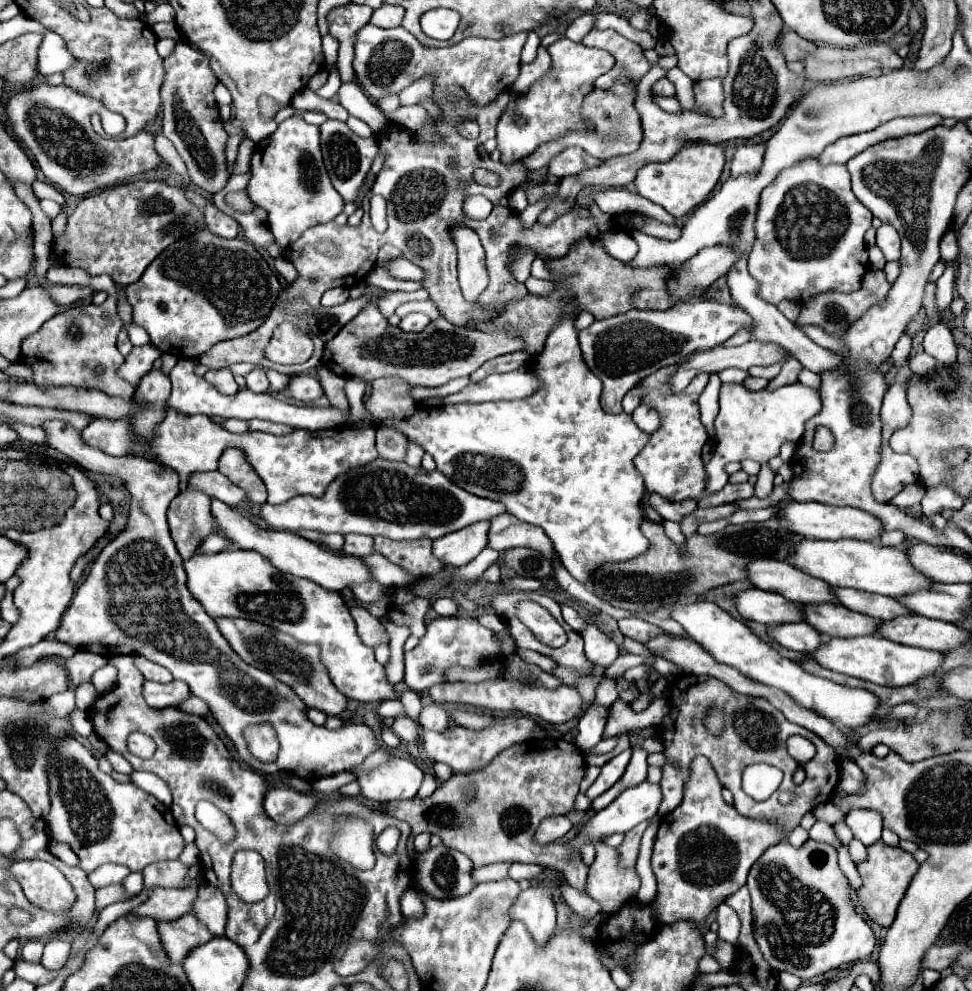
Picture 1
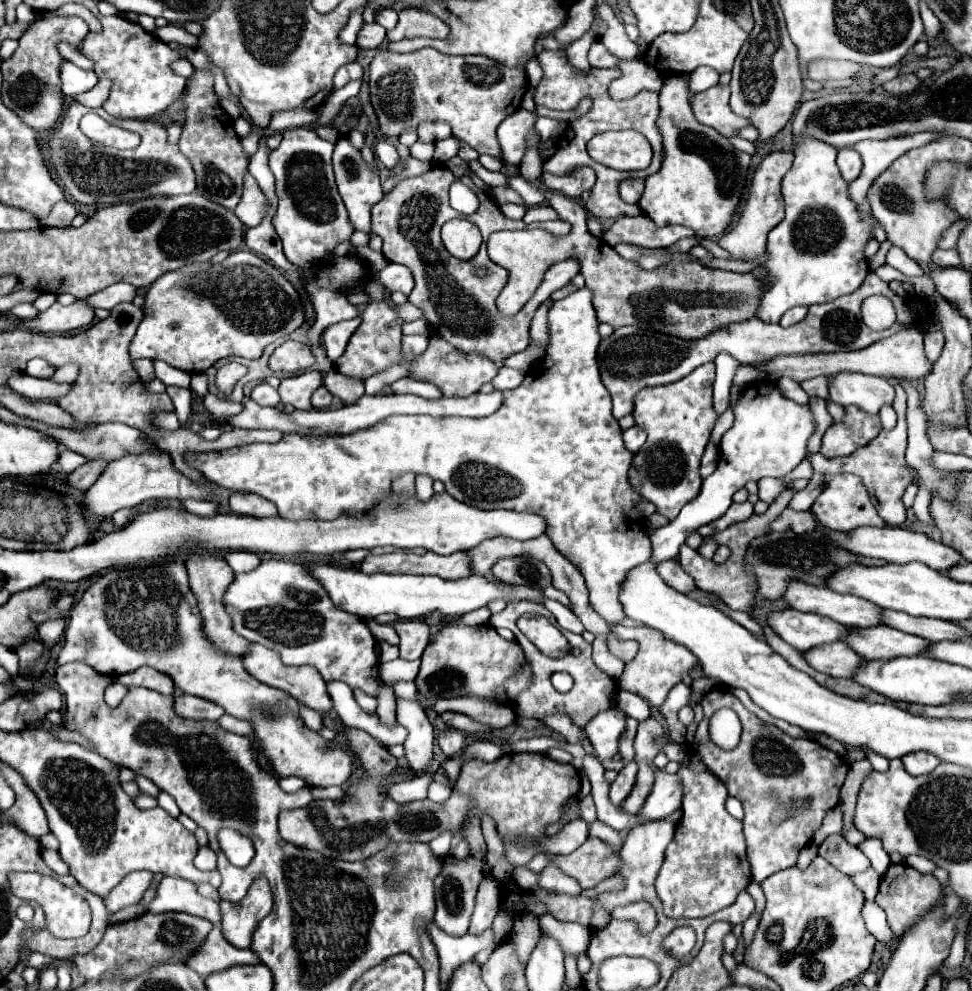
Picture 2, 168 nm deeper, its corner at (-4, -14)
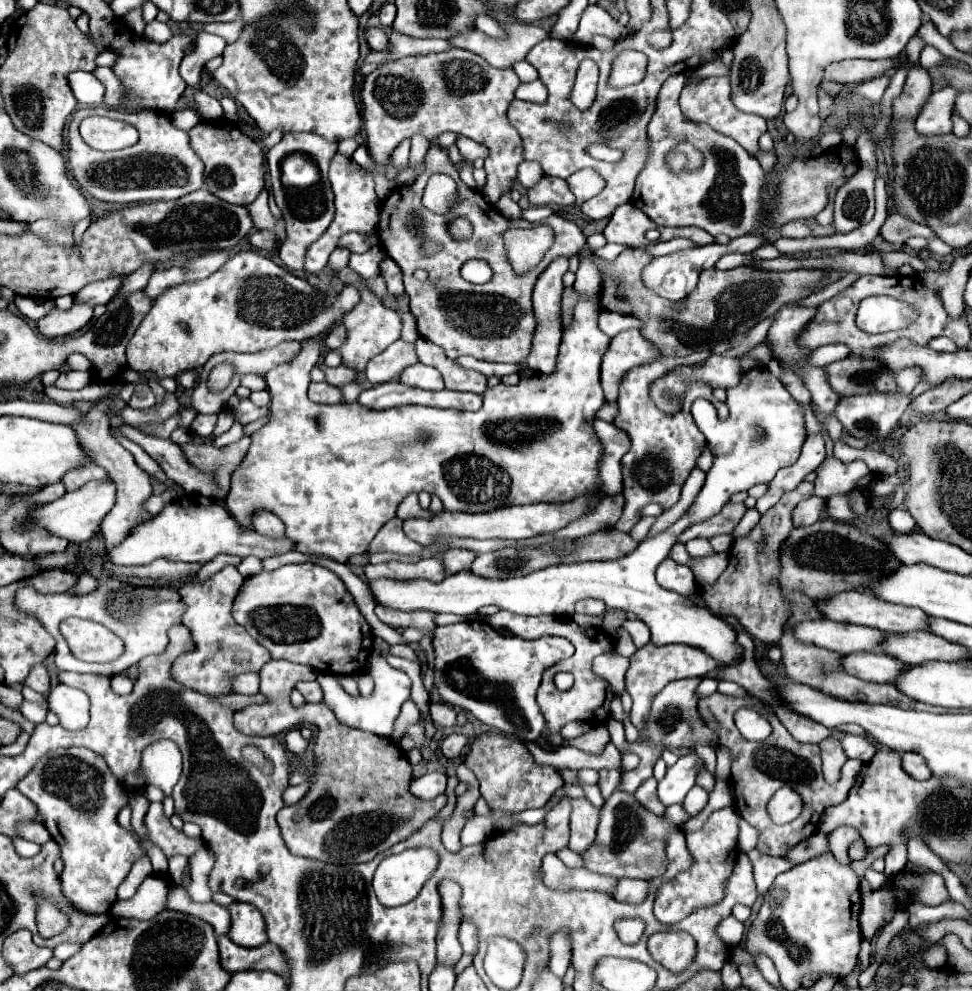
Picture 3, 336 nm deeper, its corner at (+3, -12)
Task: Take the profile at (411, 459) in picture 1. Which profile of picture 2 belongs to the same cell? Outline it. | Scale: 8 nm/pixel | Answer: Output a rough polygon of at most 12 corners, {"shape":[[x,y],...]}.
{"shape":[[417,476],[417,498],[429,500],[433,480]]}

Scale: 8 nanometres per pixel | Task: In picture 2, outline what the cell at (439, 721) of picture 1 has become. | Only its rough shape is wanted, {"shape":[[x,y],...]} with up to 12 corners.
{"shape":[[443,730],[439,748],[447,758],[459,756],[467,736],[459,730]]}

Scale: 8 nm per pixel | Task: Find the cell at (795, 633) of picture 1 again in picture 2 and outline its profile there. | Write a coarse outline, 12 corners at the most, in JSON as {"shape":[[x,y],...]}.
{"shape":[[843,642],[805,652],[809,666],[851,678],[865,662]]}

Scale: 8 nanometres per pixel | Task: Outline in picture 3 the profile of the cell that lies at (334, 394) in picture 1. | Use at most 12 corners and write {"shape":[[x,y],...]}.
{"shape":[[346,366],[322,368],[326,382],[342,388],[358,376]]}

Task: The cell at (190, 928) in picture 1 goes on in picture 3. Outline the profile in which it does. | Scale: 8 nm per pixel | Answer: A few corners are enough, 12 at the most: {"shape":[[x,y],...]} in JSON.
{"shape":[[218,936],[226,972],[272,970],[286,974],[280,950],[270,942],[242,948]]}

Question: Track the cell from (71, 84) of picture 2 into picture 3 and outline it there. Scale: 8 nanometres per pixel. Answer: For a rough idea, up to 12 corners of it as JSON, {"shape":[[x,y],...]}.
{"shape":[[70,72],[80,106],[100,106],[104,86],[92,72]]}

